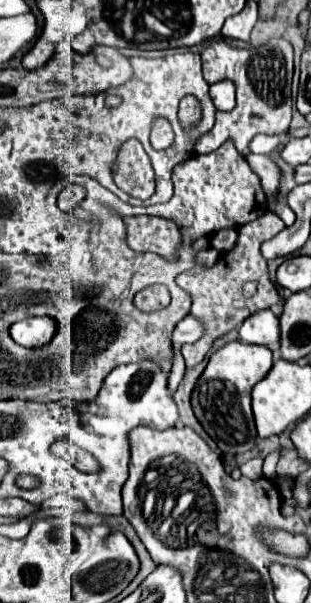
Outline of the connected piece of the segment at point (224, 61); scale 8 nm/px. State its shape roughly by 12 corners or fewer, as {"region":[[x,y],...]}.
{"region":[[284,37],[200,53],[205,80],[236,85],[196,143],[210,153],[232,139],[249,155],[256,133],[284,135],[292,121],[292,47]]}

